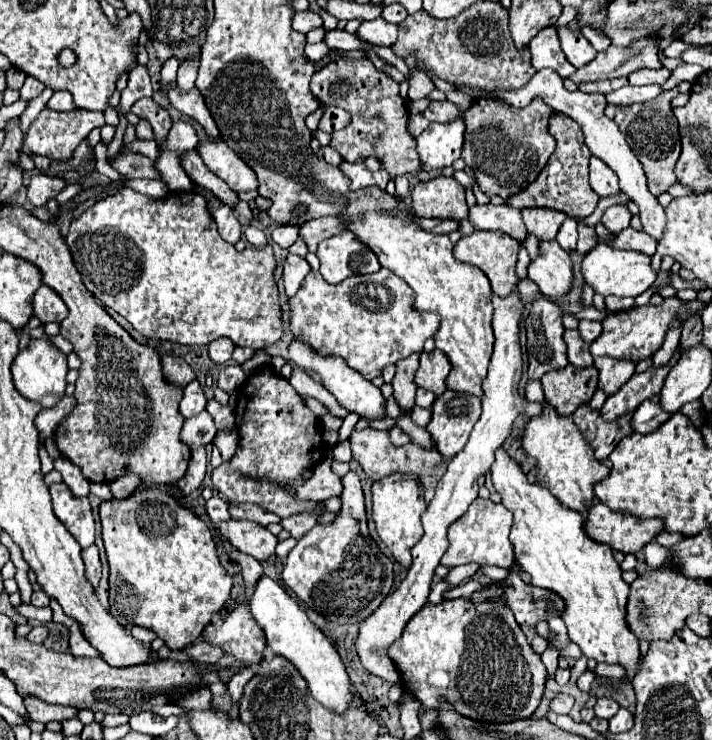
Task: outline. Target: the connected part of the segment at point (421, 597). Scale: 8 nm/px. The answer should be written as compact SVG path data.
M512 292L506 298L492 298L494 304L494 320L492 320L492 328L494 328L494 354L490 360L490 368L488 368L488 376L482 382L482 416L480 420L474 424L474 430L470 434L468 444L448 460L448 470L446 474L440 478L438 486L436 486L436 494L432 498L432 502L428 504L426 512L422 514L422 526L424 526L424 536L420 538L420 542L412 548L412 566L408 570L408 576L400 582L400 586L382 602L382 606L368 616L358 630L358 638L354 642L356 646L356 654L362 662L362 666L386 680L386 682L398 682L400 674L394 668L392 660L388 658L388 648L392 646L394 640L400 638L406 622L426 604L428 594L430 594L430 584L432 584L432 576L436 566L440 564L440 558L444 556L444 552L448 550L448 526L452 522L456 522L466 510L468 506L476 500L478 496L478 478L484 476L492 462L494 462L494 452L504 444L504 440L510 436L512 432L512 422L516 420L518 414L526 414L526 416L538 416L542 412L540 406L530 404L528 400L520 398L518 394L518 382L522 376L522 352L520 352L520 342L518 342L518 332L520 332L520 322L522 322L522 300L518 296L518 292Z

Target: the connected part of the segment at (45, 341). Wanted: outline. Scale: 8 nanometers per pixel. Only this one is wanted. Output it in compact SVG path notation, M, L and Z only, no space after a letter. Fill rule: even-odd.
M46 334L42 338L30 340L28 346L24 350L20 350L12 362L12 378L14 378L14 386L18 388L18 392L28 400L40 402L44 408L54 406L64 396L66 374L68 374L66 354L62 354L50 342L50 338Z

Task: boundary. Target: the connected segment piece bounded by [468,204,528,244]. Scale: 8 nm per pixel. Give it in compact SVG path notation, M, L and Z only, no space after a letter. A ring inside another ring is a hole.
M486 204L486 206L474 206L470 208L470 222L476 226L476 230L500 230L508 236L512 236L514 240L518 240L520 244L528 238L528 230L522 222L522 216L516 208L502 204L502 206L494 206L494 204Z

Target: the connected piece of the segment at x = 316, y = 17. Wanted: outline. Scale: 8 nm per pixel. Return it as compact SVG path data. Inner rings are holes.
M306 10L306 12L294 12L294 18L292 18L292 28L296 32L310 32L314 28L320 28L322 26L322 18L320 14L312 12L312 10Z

